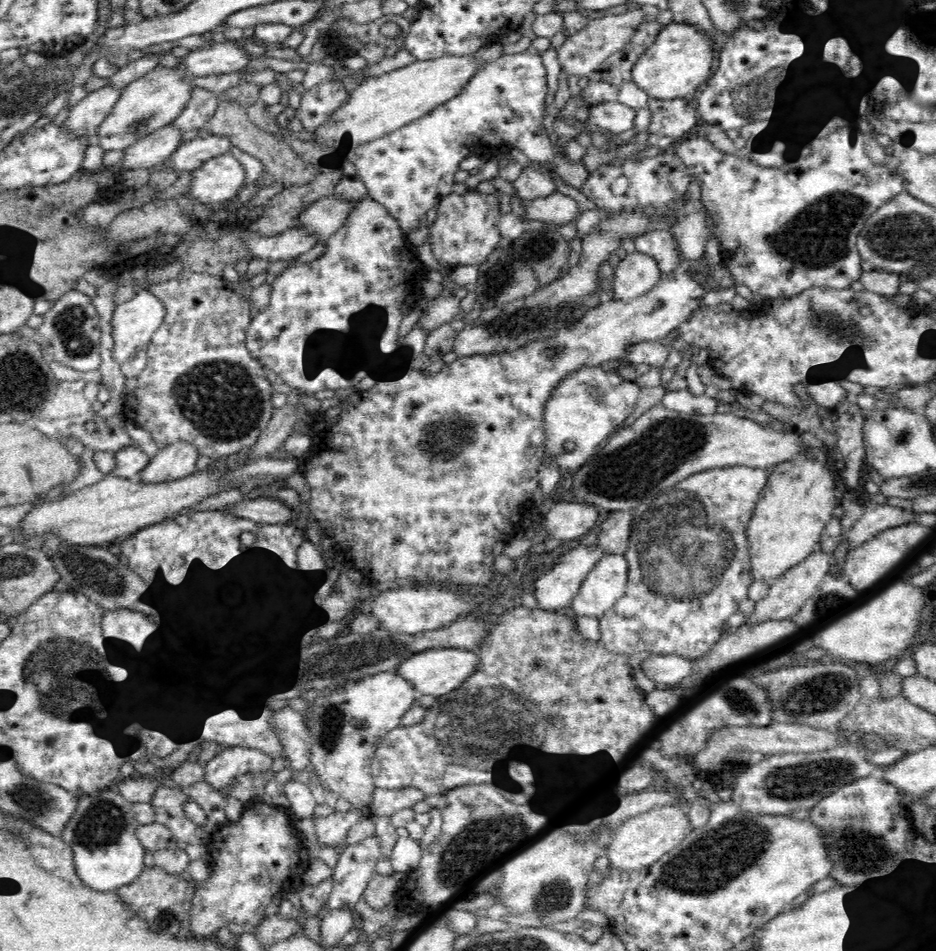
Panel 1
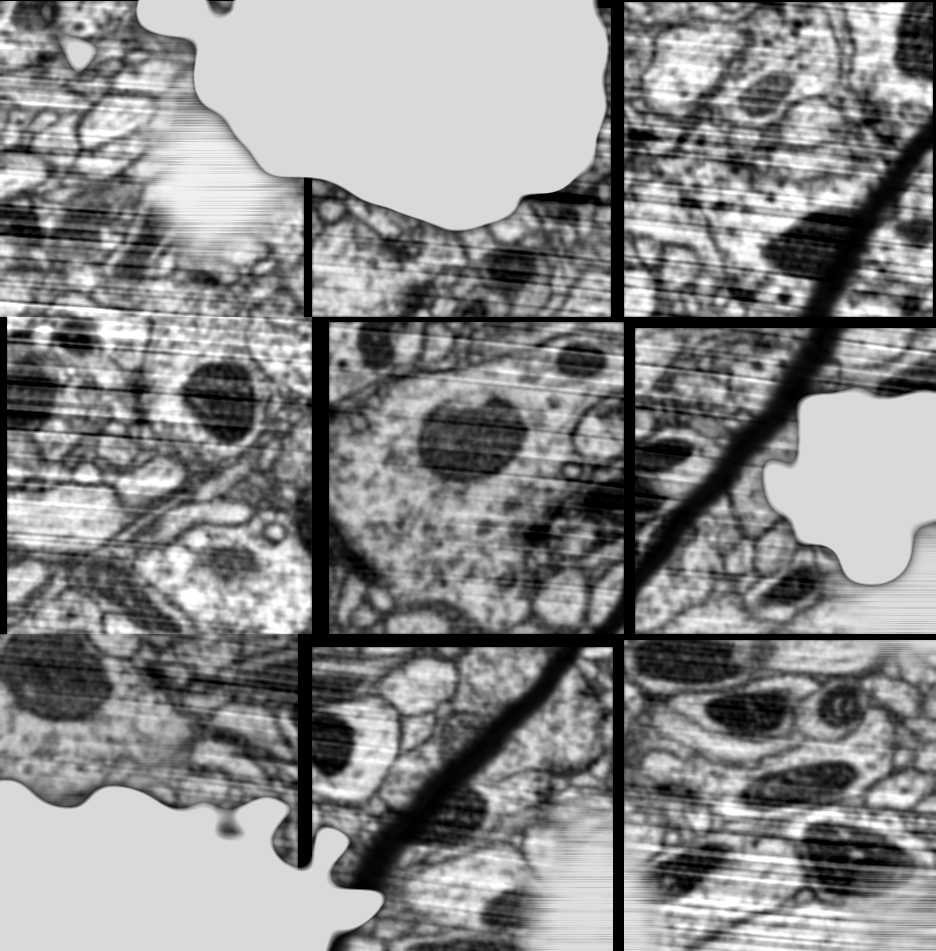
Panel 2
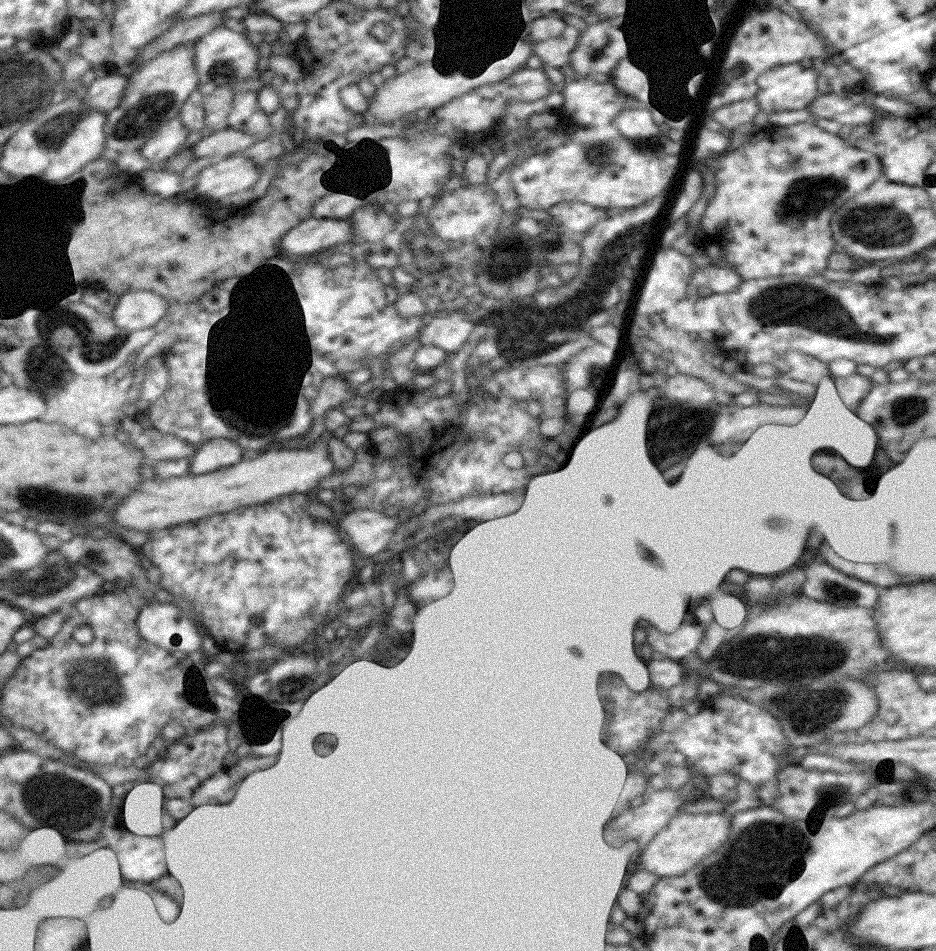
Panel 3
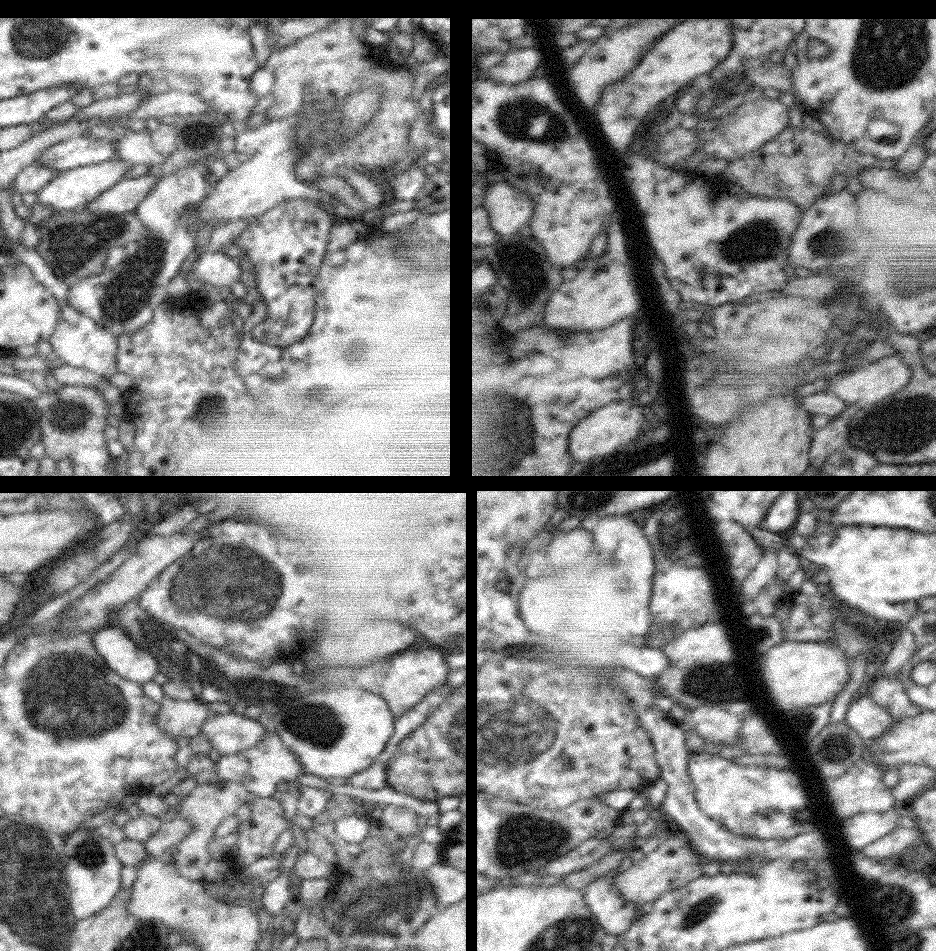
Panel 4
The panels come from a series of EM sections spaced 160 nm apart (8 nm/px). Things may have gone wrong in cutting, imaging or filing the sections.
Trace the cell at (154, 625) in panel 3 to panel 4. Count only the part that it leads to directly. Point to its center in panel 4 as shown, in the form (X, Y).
(124, 658)

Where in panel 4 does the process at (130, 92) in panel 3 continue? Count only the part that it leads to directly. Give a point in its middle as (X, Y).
(81, 152)

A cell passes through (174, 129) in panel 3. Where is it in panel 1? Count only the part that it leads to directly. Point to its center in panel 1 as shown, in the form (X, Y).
(151, 152)

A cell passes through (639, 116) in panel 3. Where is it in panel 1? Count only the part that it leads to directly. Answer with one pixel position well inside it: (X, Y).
(617, 117)

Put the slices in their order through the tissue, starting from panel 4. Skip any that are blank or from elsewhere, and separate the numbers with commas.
4, 2, 1, 3

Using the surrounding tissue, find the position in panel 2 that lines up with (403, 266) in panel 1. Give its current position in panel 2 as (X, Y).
(393, 275)

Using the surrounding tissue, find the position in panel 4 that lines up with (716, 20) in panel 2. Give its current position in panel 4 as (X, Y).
(681, 27)

